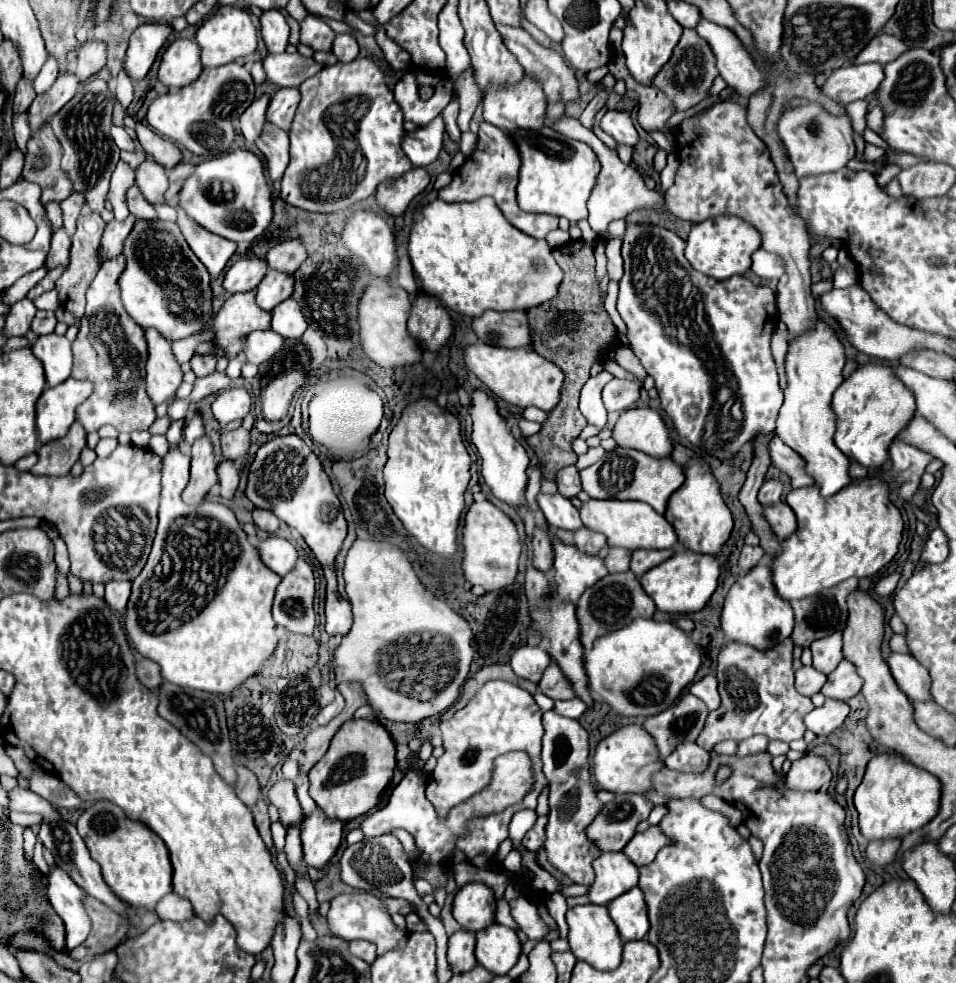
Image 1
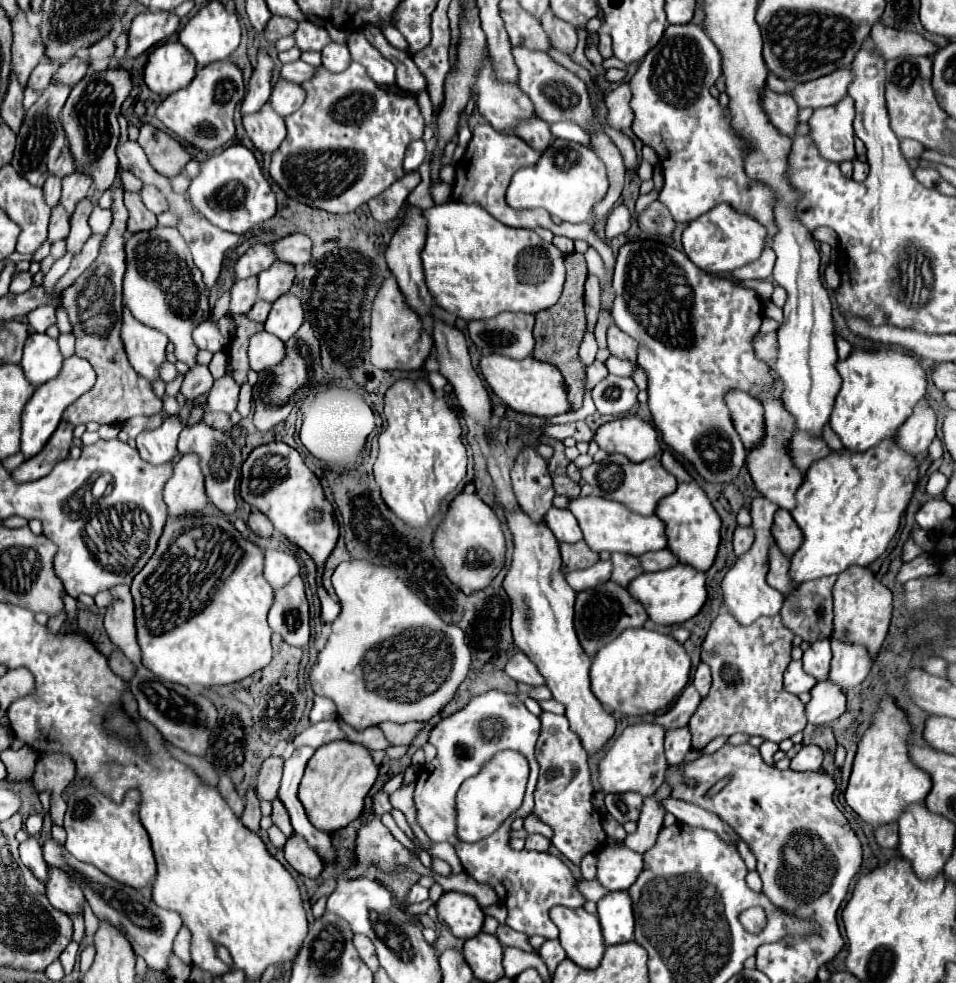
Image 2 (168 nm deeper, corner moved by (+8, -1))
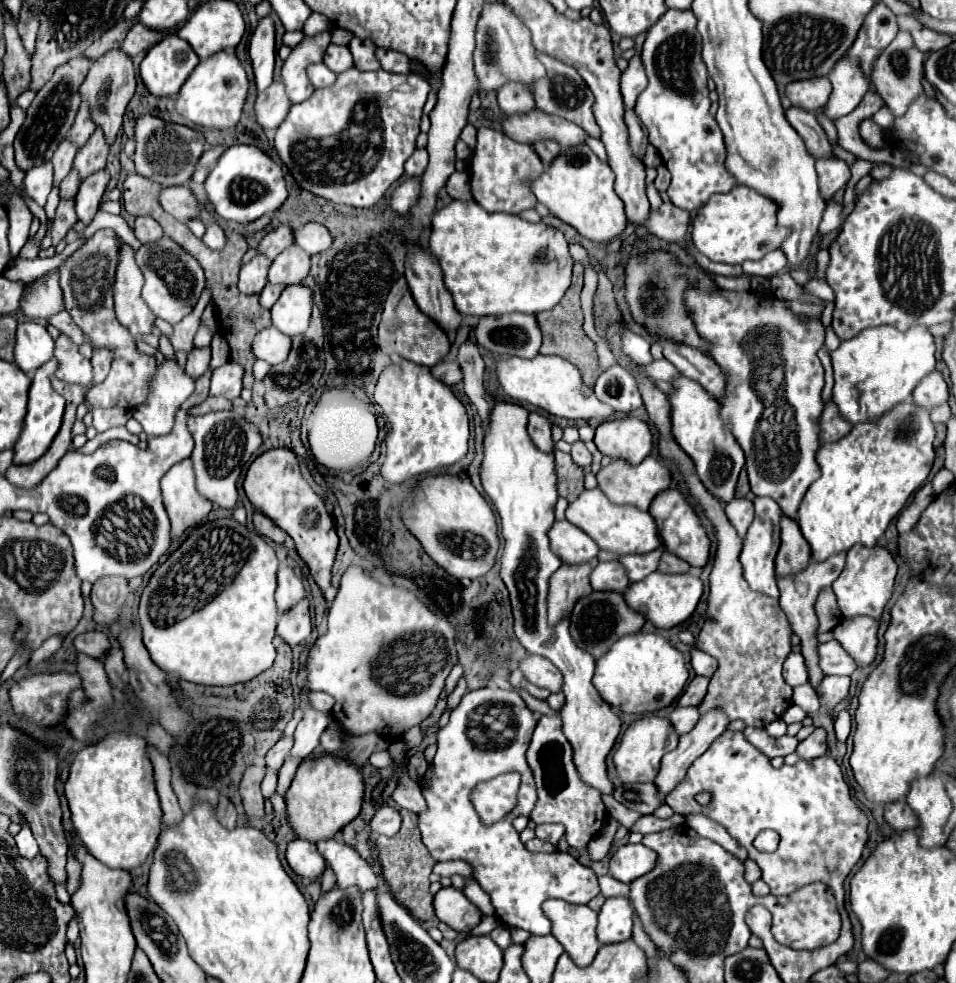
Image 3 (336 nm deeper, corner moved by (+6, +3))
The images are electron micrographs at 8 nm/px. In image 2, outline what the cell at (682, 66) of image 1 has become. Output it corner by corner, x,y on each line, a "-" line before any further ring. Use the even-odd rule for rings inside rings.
688,22
678,26
668,26
662,40
648,50
644,56
638,72
632,76
632,110
634,110
634,124
632,132
660,158
662,174
664,174
664,188
658,200
670,210
676,222
692,222
694,218
702,216
710,208
720,202
728,202
732,208
754,216
768,228
768,244
776,232
772,200
774,194
768,188
762,188
754,180
746,178
744,172
744,142
734,134
730,126
730,114
726,108
718,104
716,98
710,96
710,86
722,74
722,58
716,44
704,32
702,26

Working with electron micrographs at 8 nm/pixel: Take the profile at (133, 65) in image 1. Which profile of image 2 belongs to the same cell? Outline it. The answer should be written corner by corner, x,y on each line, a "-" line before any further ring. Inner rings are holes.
154,10
154,12
138,14
128,30
128,40
130,40
128,56
144,54
154,44
172,36
178,30
178,26
180,26
180,18
174,12

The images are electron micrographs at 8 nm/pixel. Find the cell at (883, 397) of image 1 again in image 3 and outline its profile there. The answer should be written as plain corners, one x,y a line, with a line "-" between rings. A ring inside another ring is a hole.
880,326
880,328
868,328
862,330
856,338
842,342
832,356
834,366
834,390
832,390
832,402
838,406
840,416
848,420
850,424
862,424
862,422
876,422
882,418
888,410
892,410
896,404
904,402
912,390
920,384
920,380
934,370
934,338
924,326
912,326
908,332
900,332
894,326

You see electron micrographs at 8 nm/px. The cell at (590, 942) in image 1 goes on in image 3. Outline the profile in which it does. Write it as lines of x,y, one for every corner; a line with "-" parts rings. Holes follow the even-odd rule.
546,900
544,914
552,920
552,934
578,966
592,964
600,942
596,938
596,912
564,900

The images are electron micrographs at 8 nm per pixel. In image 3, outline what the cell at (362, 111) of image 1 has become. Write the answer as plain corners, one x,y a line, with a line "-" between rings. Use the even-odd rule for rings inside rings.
350,68
338,74
332,86
318,88
306,102
292,104
286,120
280,124
280,130
276,130
274,150
300,188
336,204
370,208
380,202
386,190
404,174
404,162
416,148
422,108
428,92
430,84
418,74
402,76
386,70
360,72

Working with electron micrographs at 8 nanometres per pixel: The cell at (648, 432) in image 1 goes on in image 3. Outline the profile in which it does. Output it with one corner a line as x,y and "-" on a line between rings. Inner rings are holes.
632,416
604,420
596,428
594,444
606,456
640,464
652,450
652,432
644,420

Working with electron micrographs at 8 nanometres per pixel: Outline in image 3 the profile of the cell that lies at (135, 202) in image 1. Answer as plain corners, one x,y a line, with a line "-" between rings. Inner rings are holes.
138,216
134,222
134,234
140,242
154,242
164,236
162,226
152,216

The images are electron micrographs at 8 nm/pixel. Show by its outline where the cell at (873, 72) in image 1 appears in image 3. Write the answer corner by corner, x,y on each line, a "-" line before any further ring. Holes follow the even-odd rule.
812,78
812,80
800,80
790,82
786,86
786,96
794,106
800,106
808,112
820,110
832,92
832,84
828,78

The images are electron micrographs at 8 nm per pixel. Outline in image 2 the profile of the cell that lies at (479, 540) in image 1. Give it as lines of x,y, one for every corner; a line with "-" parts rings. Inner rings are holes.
460,492
450,502
444,520
438,524
434,532
432,546
434,546
434,556
440,560
444,568
444,574
458,588
482,590
496,578
496,574
504,566
506,540
500,520
496,518
494,510
486,506
476,494

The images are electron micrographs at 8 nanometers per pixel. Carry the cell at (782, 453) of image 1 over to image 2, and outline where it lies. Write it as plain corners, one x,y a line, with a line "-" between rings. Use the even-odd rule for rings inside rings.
804,430
802,432
798,432
798,434
794,434
794,438
792,438
792,442
790,442
790,450
792,450
792,458
794,458
794,462
796,462
796,466
800,468
800,470
808,470
808,466
814,462
814,460
818,460
818,458
824,458
826,454
830,454
830,448
828,448
828,444
824,442
824,438
820,438
820,436
810,436
810,434
806,434

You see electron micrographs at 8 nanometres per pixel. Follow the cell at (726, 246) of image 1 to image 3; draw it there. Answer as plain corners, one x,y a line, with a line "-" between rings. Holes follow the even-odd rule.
740,184
726,194
712,194
712,198
698,210
692,220
692,242
700,254
712,262
742,264
746,260
760,260
776,250
788,232
776,224
776,204
756,190

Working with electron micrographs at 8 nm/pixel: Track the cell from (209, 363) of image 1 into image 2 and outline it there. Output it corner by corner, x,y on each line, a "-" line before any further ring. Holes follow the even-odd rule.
154,228
150,232
132,234
126,240
126,276
124,276
124,304
136,320
156,328
174,344
176,358
190,368
196,364
196,344
192,330
208,318
208,292
202,282
202,272
194,266
190,250
176,228

